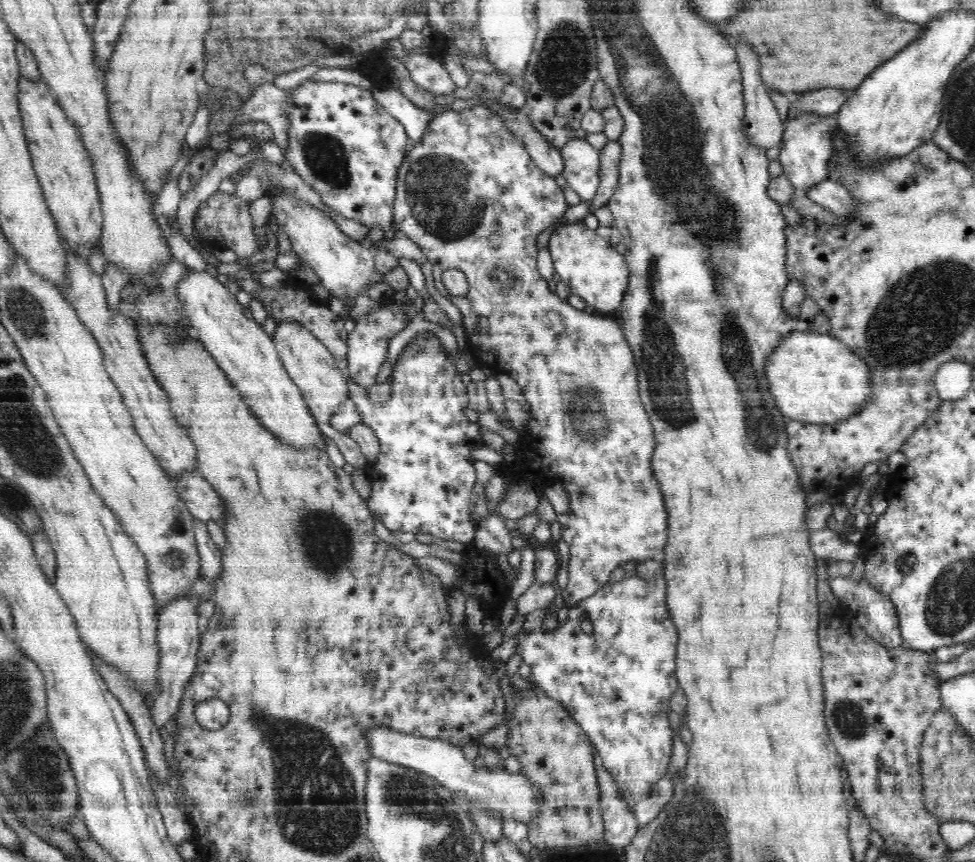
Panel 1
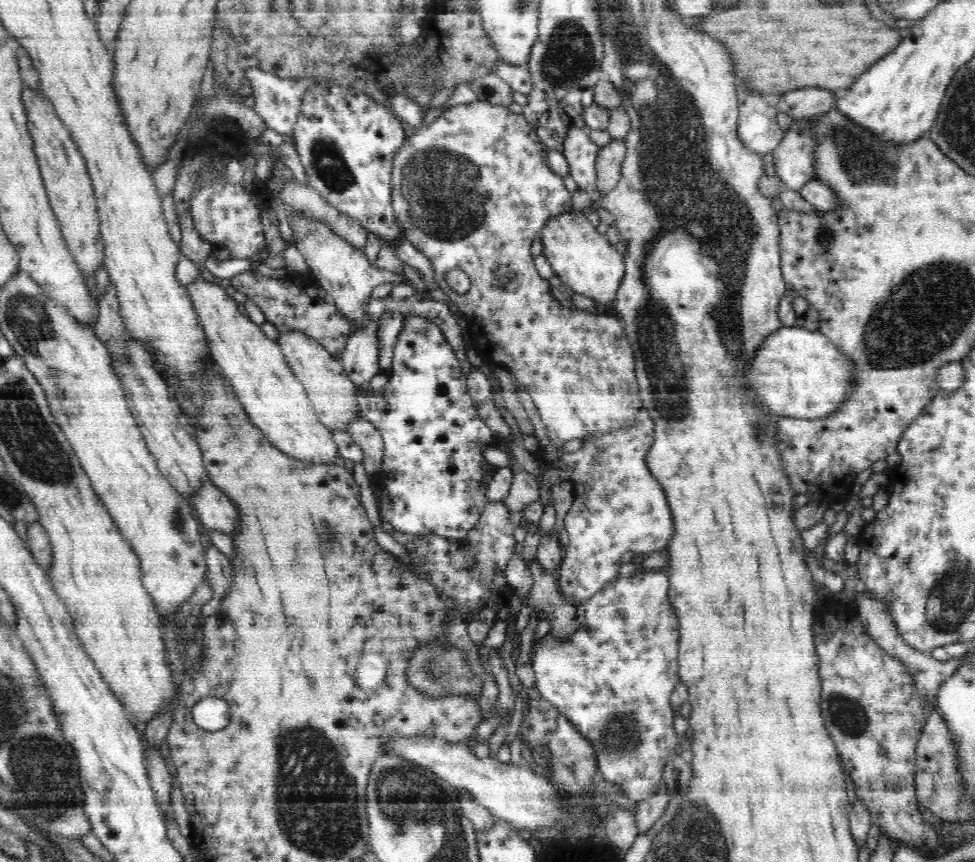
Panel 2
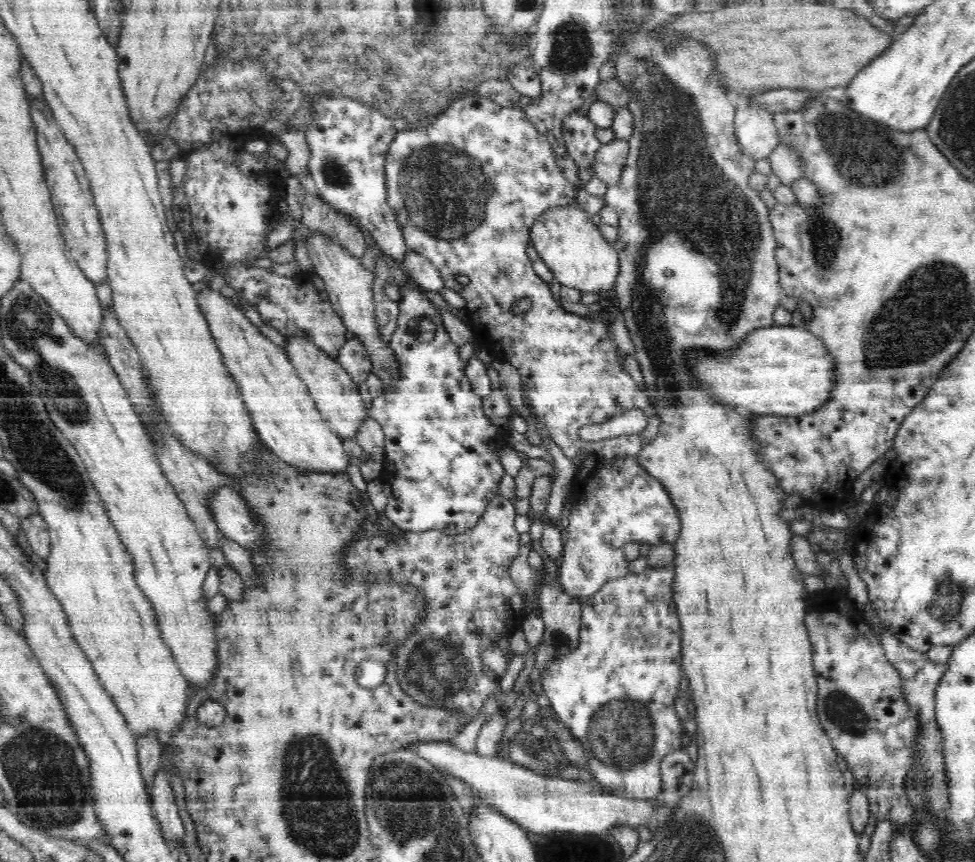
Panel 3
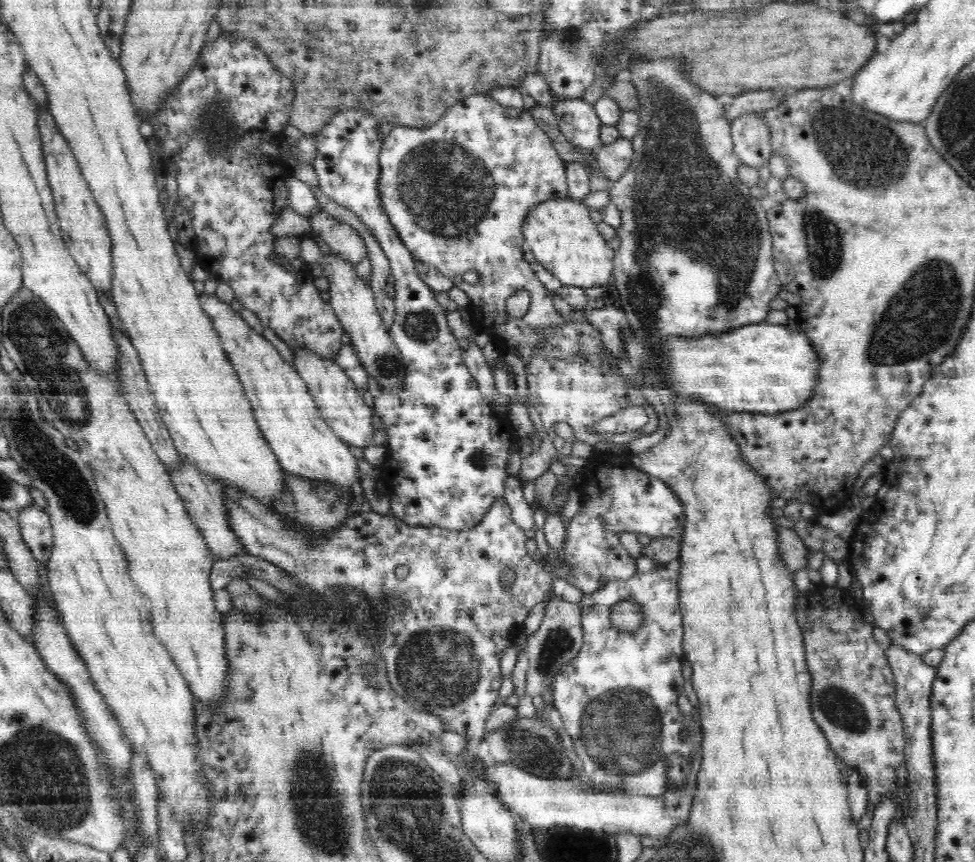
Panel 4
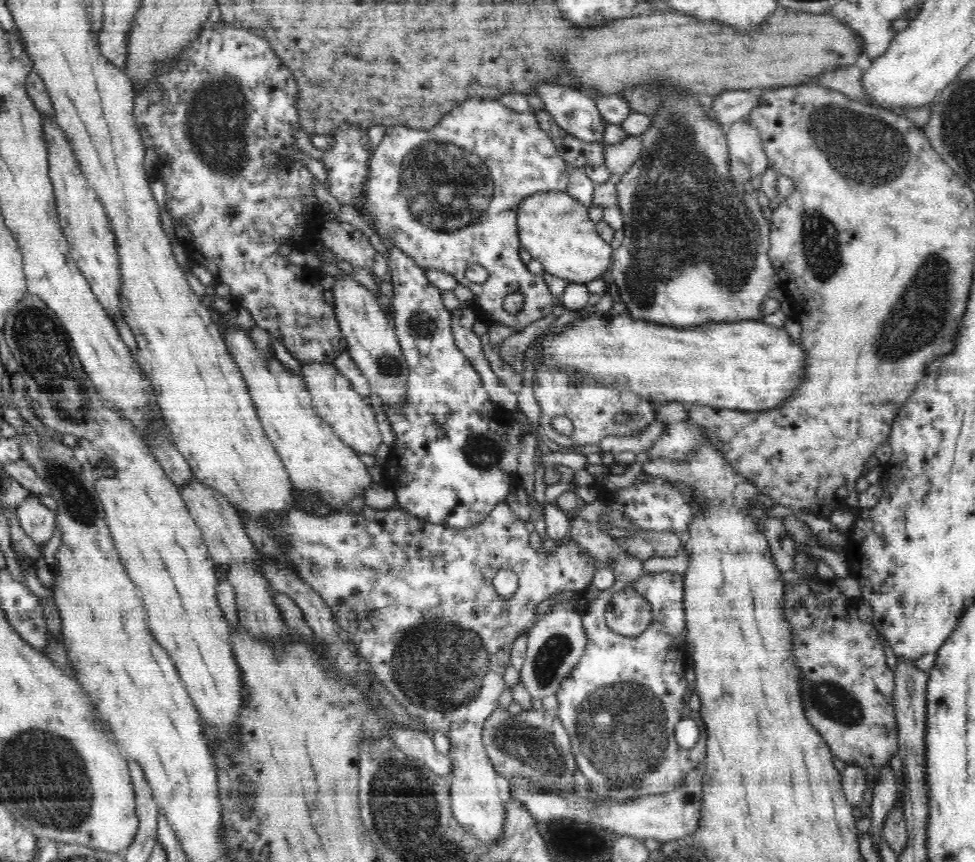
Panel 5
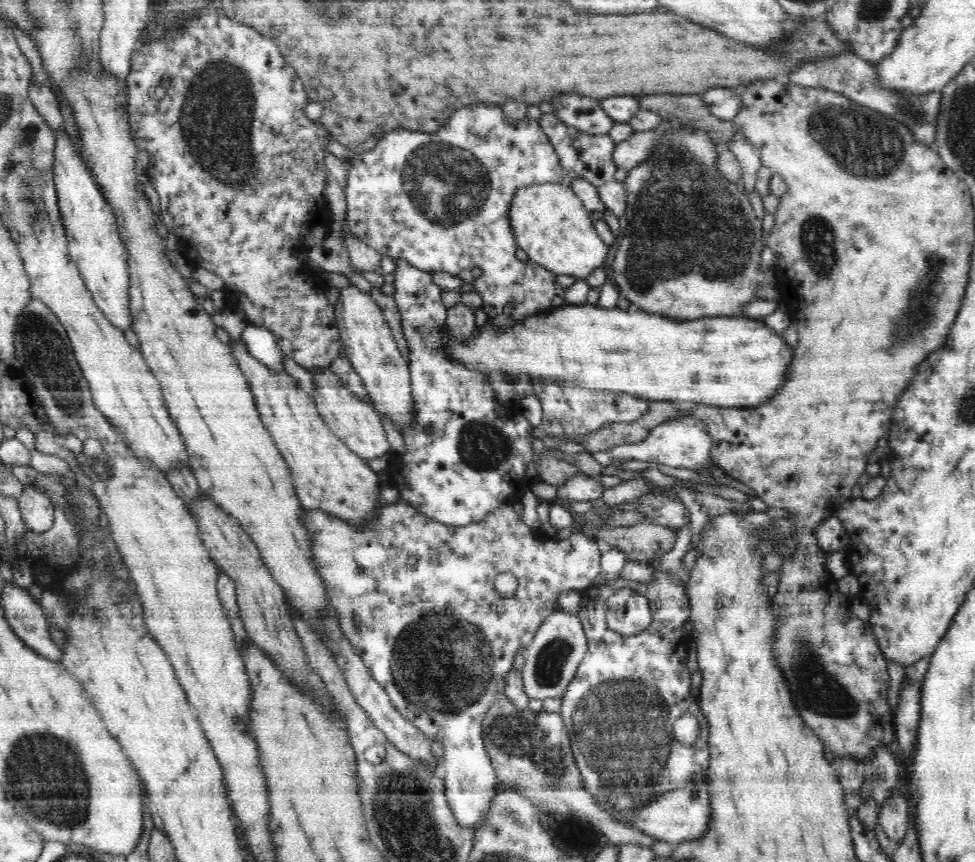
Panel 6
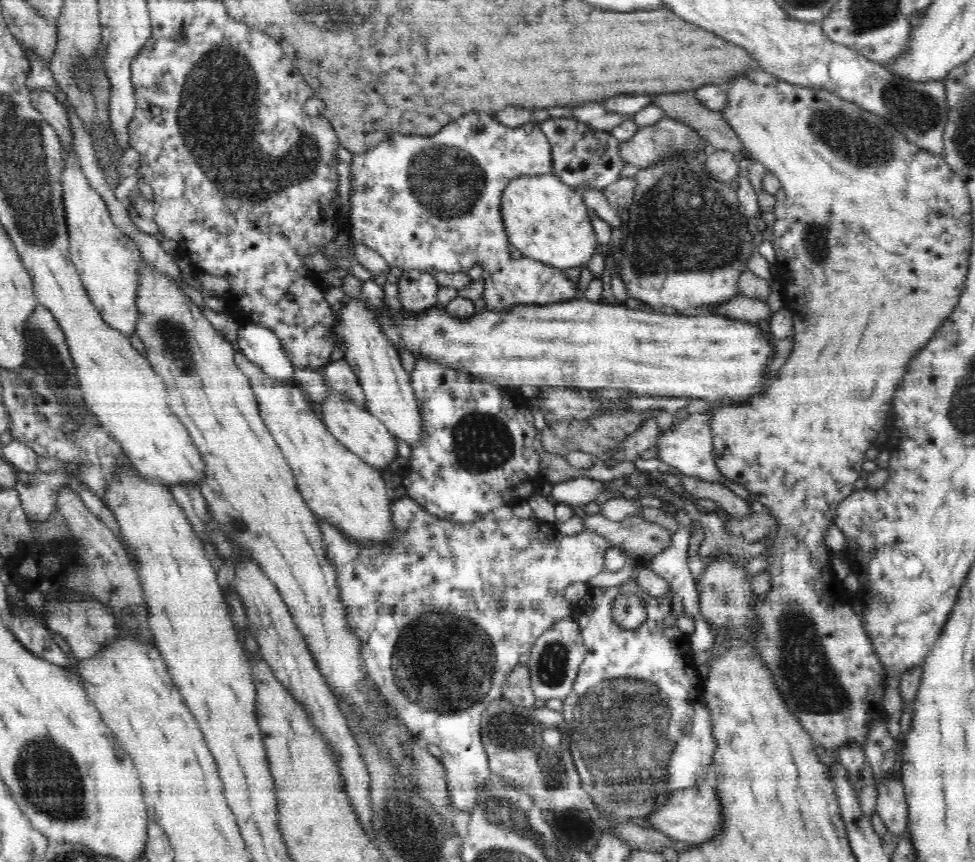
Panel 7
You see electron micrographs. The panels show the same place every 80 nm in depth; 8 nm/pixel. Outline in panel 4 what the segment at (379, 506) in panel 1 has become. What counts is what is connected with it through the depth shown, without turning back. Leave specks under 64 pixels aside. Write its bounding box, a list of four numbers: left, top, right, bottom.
[312,108,517,531]

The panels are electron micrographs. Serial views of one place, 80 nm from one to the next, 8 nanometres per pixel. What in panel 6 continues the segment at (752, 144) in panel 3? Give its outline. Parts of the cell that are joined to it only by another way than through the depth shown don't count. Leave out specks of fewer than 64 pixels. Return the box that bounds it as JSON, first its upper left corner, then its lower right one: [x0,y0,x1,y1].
[725,130,763,197]

